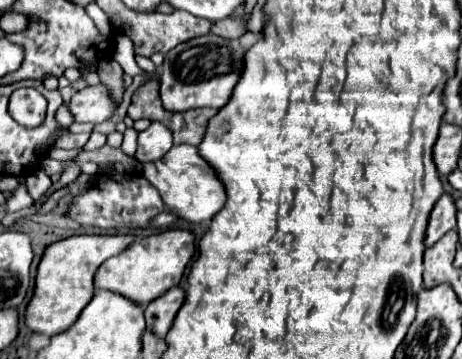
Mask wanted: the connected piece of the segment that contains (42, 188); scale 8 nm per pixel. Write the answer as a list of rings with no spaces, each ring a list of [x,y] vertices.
[[[42,169],[26,177],[26,189],[34,201],[40,201],[46,195],[46,191],[50,189],[50,185],[52,185],[52,181]]]

